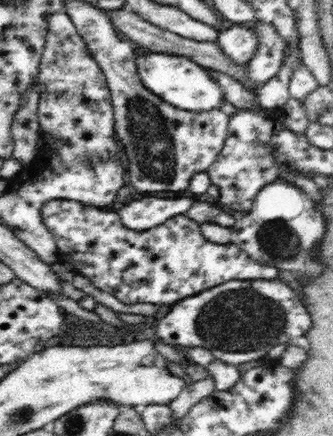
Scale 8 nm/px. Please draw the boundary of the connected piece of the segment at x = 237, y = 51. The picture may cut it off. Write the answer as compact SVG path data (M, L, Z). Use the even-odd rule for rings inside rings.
M228 24L218 33L217 47L235 65L246 65L258 48L258 39L253 28Z

